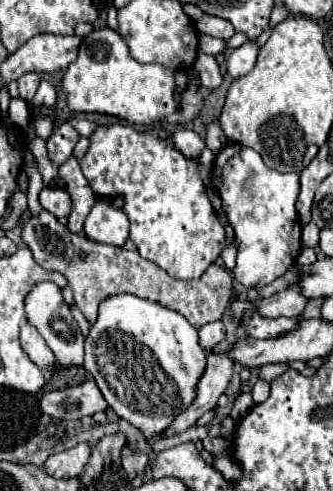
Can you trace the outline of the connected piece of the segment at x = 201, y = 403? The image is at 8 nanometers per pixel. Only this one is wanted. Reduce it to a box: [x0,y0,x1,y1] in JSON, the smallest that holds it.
[163,352,233,436]

